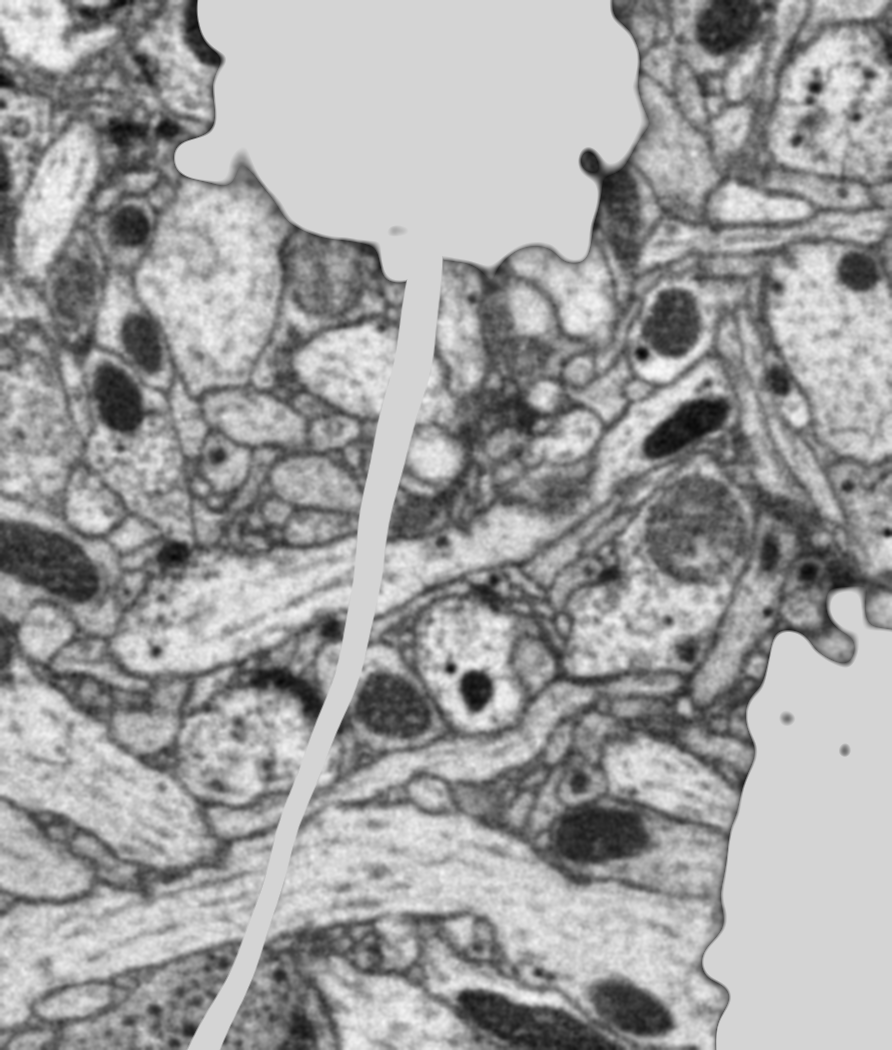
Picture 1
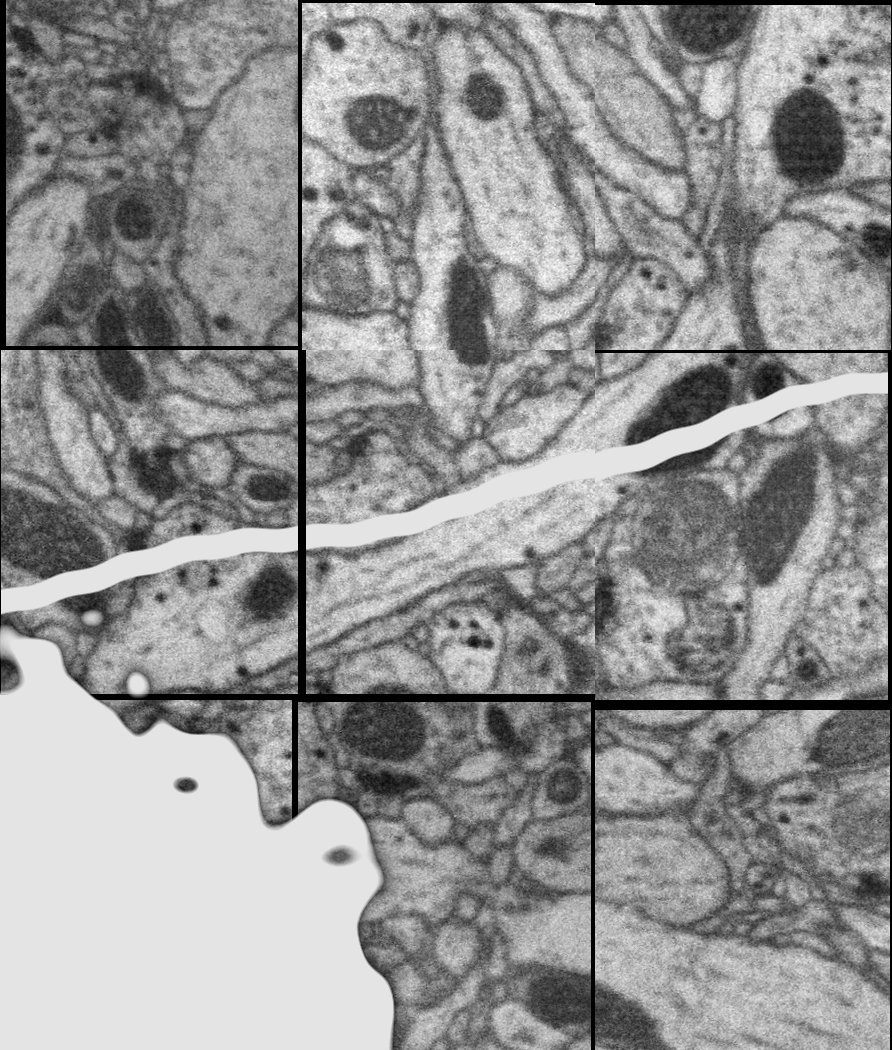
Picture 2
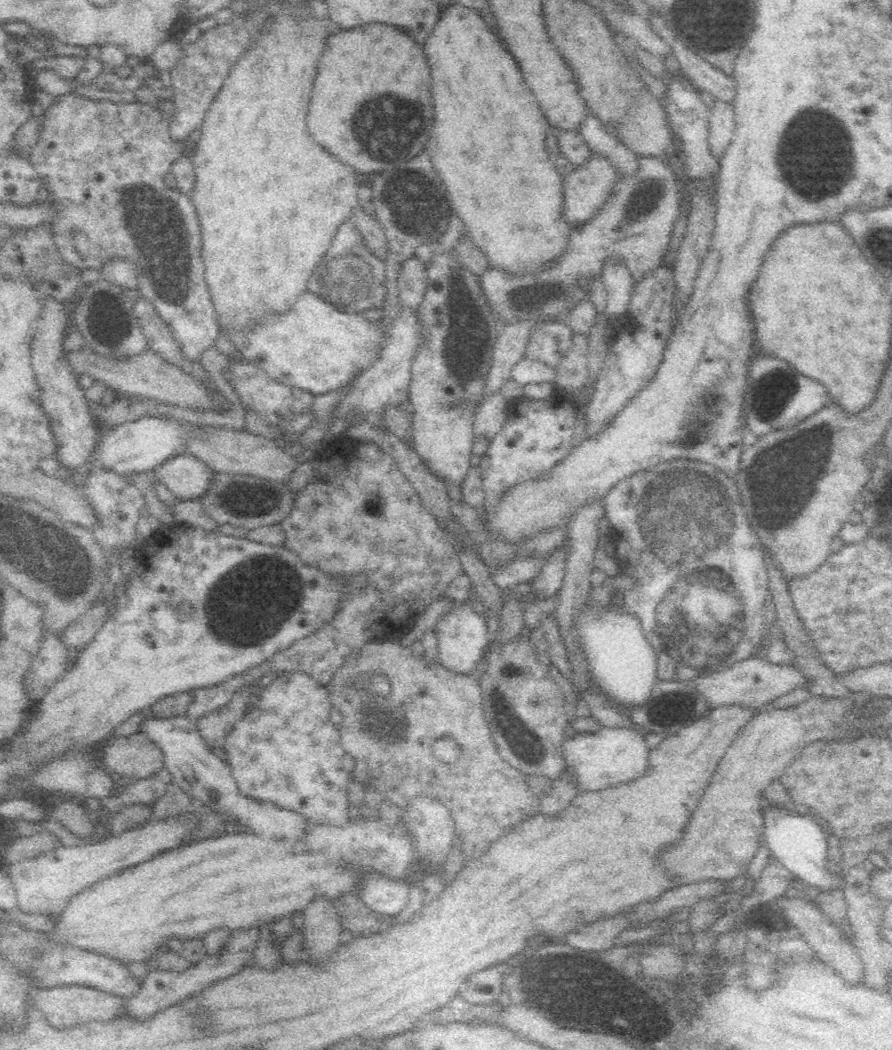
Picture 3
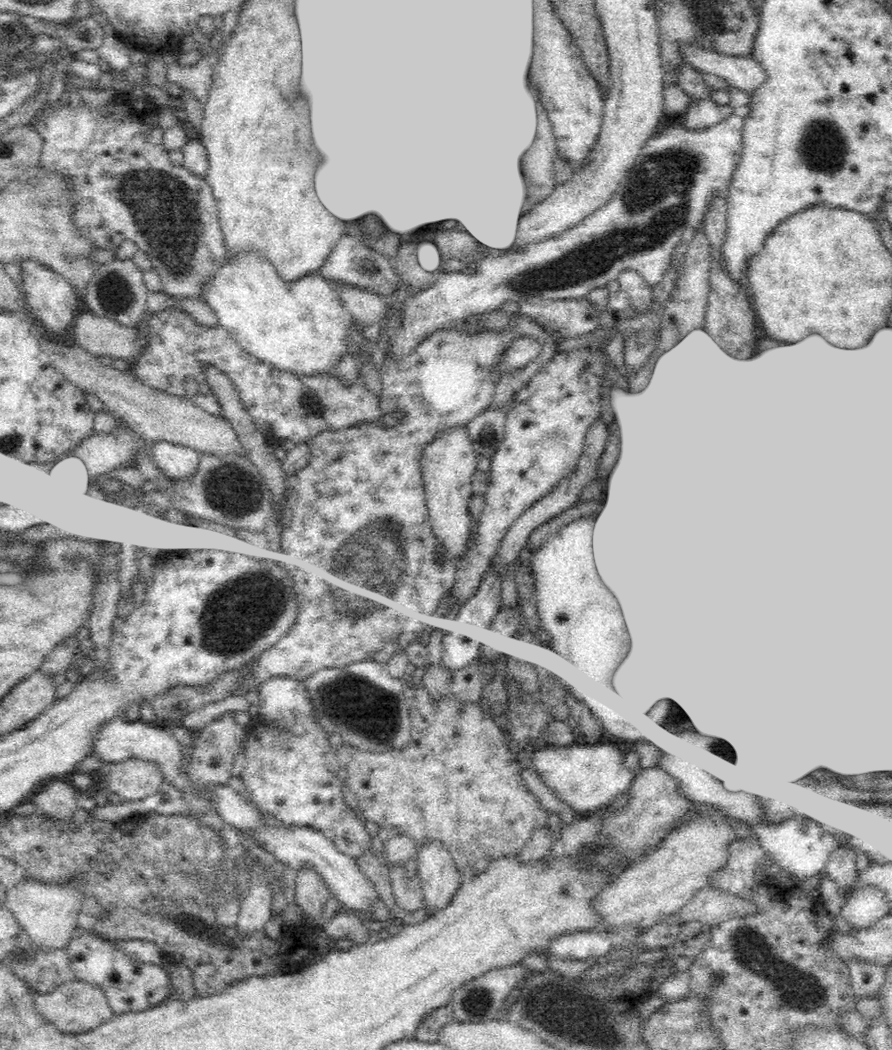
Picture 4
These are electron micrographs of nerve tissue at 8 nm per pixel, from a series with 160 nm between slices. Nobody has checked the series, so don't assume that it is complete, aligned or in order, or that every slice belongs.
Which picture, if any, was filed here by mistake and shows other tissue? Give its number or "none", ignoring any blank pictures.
none

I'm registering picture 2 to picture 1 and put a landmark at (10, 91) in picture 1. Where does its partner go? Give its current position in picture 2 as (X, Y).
(37, 70)

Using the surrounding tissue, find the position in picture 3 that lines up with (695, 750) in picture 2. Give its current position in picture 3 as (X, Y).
(694, 730)

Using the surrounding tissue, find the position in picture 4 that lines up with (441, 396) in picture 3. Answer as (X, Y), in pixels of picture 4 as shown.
(445, 385)

